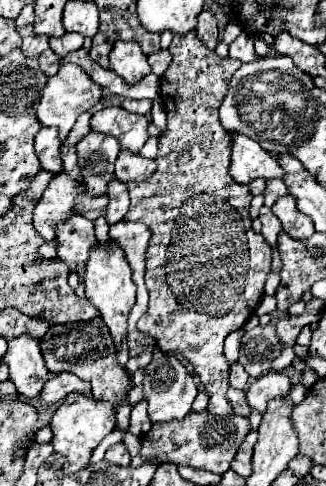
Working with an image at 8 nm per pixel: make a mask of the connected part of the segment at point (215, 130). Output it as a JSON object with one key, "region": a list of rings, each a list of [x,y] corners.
{"region":[[[189,32],[187,36],[175,36],[169,52],[173,56],[169,68],[165,70],[165,74],[161,76],[161,100],[165,104],[165,112],[167,112],[167,128],[159,138],[159,156],[157,156],[157,172],[145,182],[145,184],[127,184],[129,186],[129,194],[131,194],[131,208],[125,214],[125,220],[129,222],[143,222],[151,228],[151,240],[145,252],[145,286],[149,290],[149,308],[147,312],[139,318],[137,328],[149,336],[153,336],[159,344],[159,348],[163,352],[171,352],[171,354],[181,354],[185,360],[189,360],[189,364],[195,368],[195,374],[201,378],[207,394],[209,394],[209,406],[207,410],[211,410],[211,414],[231,414],[231,404],[227,402],[227,390],[229,390],[229,380],[227,380],[227,372],[229,372],[229,362],[223,354],[223,342],[225,338],[233,332],[239,330],[249,316],[255,312],[255,306],[261,302],[263,298],[263,286],[267,280],[267,274],[271,270],[271,248],[265,242],[263,236],[257,236],[251,228],[251,216],[249,216],[249,204],[251,204],[251,192],[249,192],[249,184],[239,184],[231,178],[229,174],[229,160],[231,160],[231,132],[227,132],[221,122],[219,122],[219,104],[223,102],[223,96],[227,94],[227,84],[233,76],[233,72],[241,66],[239,60],[233,58],[219,58],[213,50],[209,50],[195,32]]]}

